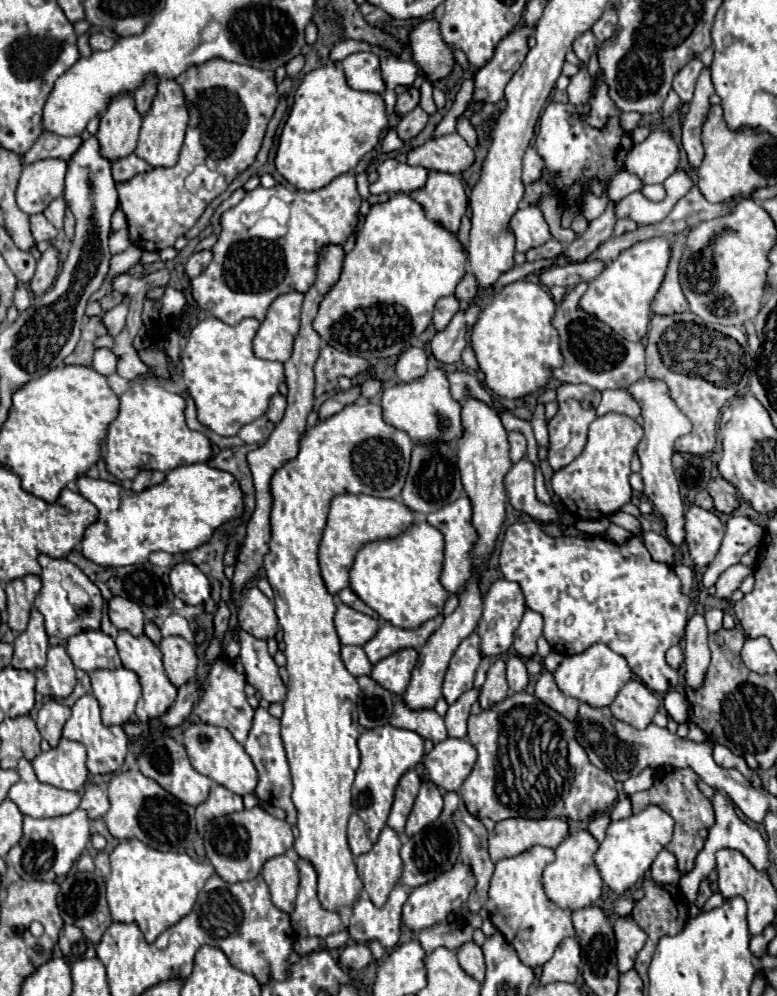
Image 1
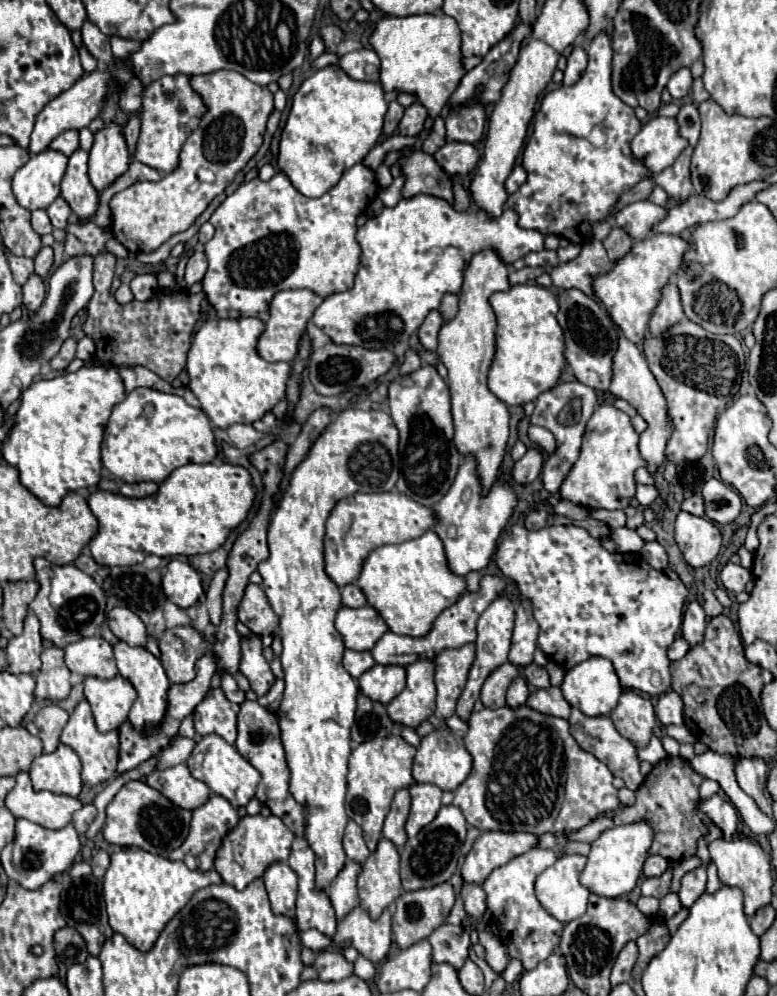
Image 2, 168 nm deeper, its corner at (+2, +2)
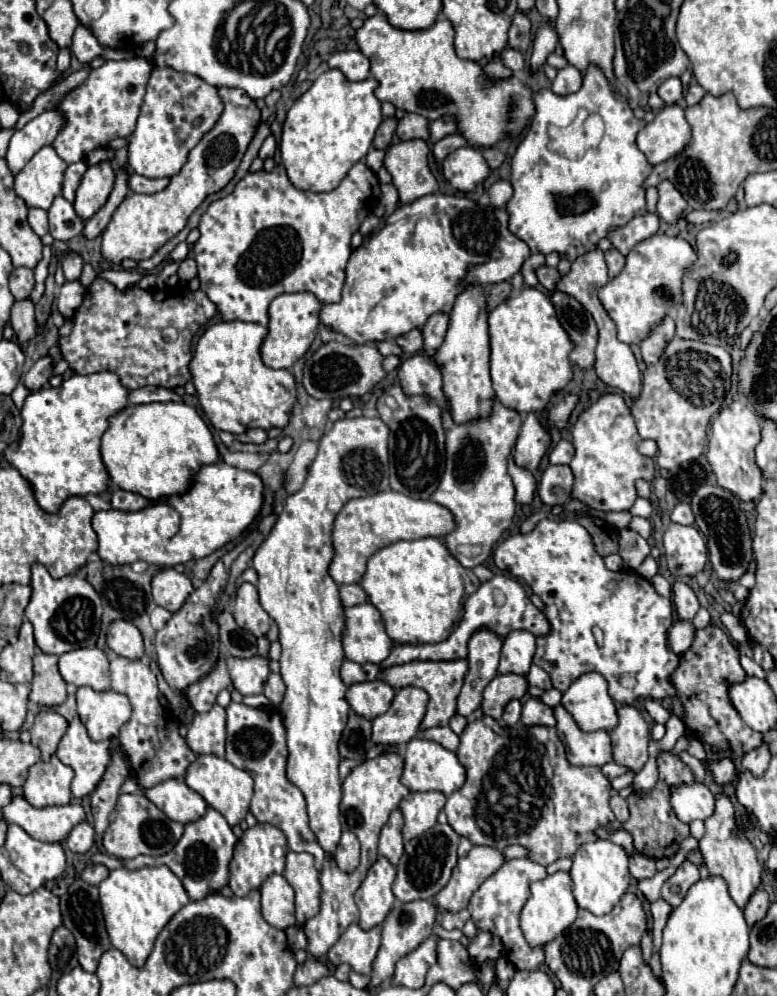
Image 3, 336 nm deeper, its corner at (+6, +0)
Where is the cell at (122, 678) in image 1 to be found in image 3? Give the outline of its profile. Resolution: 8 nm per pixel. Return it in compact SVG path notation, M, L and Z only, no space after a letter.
M80 686L76 692L78 716L84 722L92 740L116 738L120 726L130 720L130 700L114 690L96 692L90 686Z

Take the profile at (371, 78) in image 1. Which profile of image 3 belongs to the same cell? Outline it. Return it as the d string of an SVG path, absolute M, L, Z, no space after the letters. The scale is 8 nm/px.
M336 52L326 62L330 68L338 68L348 80L366 80L370 76L370 60L362 52Z

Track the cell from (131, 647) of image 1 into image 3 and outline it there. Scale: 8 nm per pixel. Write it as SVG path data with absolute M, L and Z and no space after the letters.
M116 656L110 662L110 678L111 688L114 692L126 694L130 698L132 704L132 718L120 728L120 744L122 744L122 752L126 754L130 766L134 772L138 772L138 780L142 788L150 788L158 782L164 782L168 778L184 778L186 768L190 762L196 760L196 756L192 754L192 750L187 746L185 739L179 734L179 722L173 718L168 706L168 700L160 694L158 684L156 684L156 676L150 672L148 664L144 660L126 660L124 656Z

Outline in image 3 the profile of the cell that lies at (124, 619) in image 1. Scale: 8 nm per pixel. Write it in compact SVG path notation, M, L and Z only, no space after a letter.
M114 620L108 628L106 644L120 656L126 658L142 658L144 656L144 644L142 644L142 634L140 630L126 622L126 620Z

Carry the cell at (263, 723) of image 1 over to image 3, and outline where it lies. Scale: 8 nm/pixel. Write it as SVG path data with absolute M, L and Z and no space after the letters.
M230 704L226 708L226 760L232 762L236 768L246 770L252 778L254 778L254 798L250 804L250 812L258 818L258 822L268 822L276 828L280 828L286 838L288 838L288 846L294 852L308 852L314 856L316 868L320 870L324 864L324 850L320 848L320 844L316 842L316 836L312 834L312 830L308 828L308 812L306 812L306 800L304 794L288 782L286 778L286 758L288 758L288 750L286 750L286 730L282 724L282 716L278 710L274 708L252 708L246 704Z

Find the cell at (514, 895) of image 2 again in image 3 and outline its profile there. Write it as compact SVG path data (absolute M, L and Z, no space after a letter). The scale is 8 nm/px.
M518 858L518 860L506 860L498 872L494 872L470 898L468 910L472 914L474 924L478 930L490 932L494 936L500 936L504 944L504 956L518 968L518 970L536 970L544 962L544 948L542 946L530 946L526 944L526 938L522 936L520 928L520 912L530 896L530 884L536 880L546 878L546 868L530 858Z

